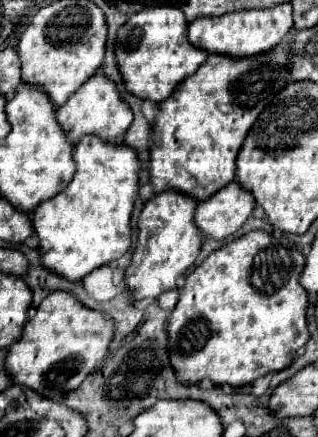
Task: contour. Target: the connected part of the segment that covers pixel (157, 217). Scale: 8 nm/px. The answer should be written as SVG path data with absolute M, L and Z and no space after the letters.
M175 191L153 195L145 203L139 215L137 247L133 251L131 265L125 271L125 289L133 303L141 299L157 299L159 293L175 287L177 279L185 275L197 259L203 237L197 233L197 225L193 223L195 207L195 199Z

